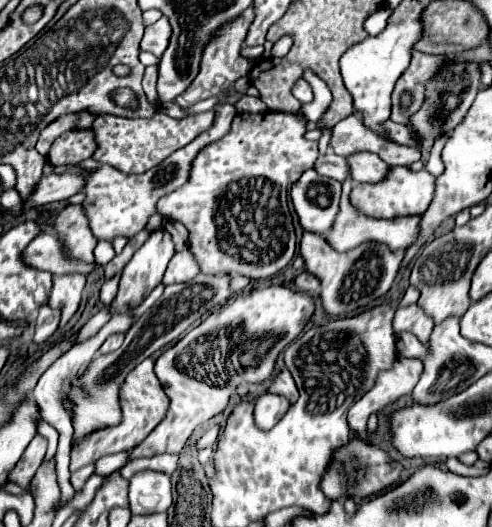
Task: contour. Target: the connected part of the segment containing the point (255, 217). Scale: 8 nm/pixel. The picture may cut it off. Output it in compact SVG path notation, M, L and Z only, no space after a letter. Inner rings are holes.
M260 112L260 114L236 114L232 128L220 140L204 146L190 164L188 182L162 196L156 202L158 214L182 222L188 232L188 250L198 262L202 274L242 274L252 280L268 278L288 266L294 256L294 226L286 204L288 188L312 168L318 158L318 142L304 140L306 118L304 114L280 114L280 112Z

